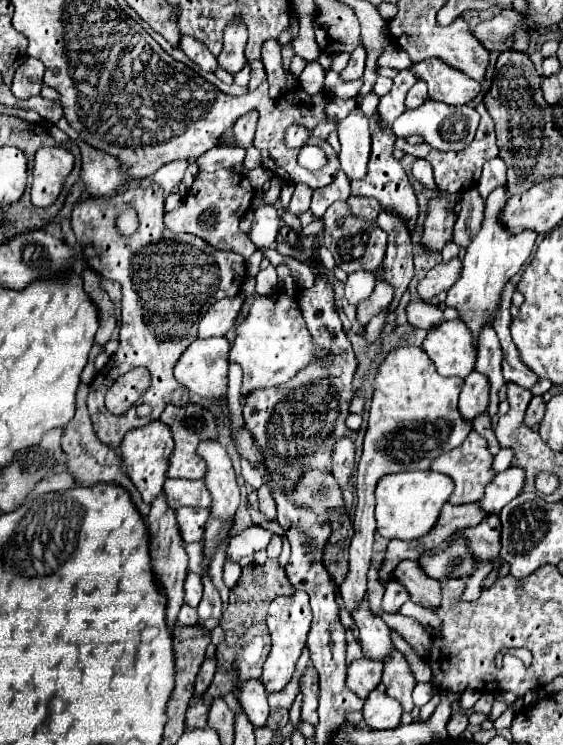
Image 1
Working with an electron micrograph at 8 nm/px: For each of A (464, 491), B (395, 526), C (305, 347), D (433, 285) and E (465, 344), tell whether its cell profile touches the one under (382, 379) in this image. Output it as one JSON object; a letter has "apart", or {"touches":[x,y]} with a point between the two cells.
{"A":{"touches":[450,450]},"B":{"touches":[385,476]},"C":"apart","D":"apart","E":{"touches":[436,367]}}

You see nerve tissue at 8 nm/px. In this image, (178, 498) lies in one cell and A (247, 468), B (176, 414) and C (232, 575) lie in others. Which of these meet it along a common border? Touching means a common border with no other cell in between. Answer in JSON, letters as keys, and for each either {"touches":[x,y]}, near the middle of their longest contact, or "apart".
{"A":"apart","B":{"touches":[186,478]},"C":"apart"}

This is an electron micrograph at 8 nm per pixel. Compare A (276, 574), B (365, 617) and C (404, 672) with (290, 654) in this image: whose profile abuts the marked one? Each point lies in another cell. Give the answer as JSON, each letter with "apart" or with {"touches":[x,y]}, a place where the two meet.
{"A":{"touches":[268,628]},"B":"apart","C":"apart"}

